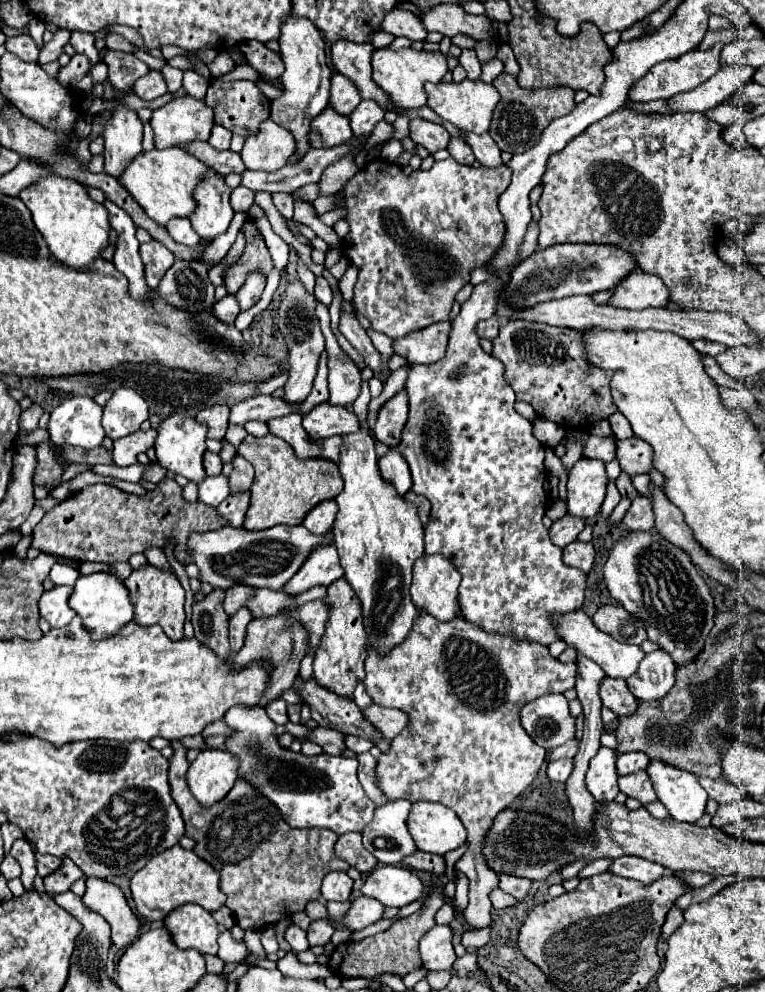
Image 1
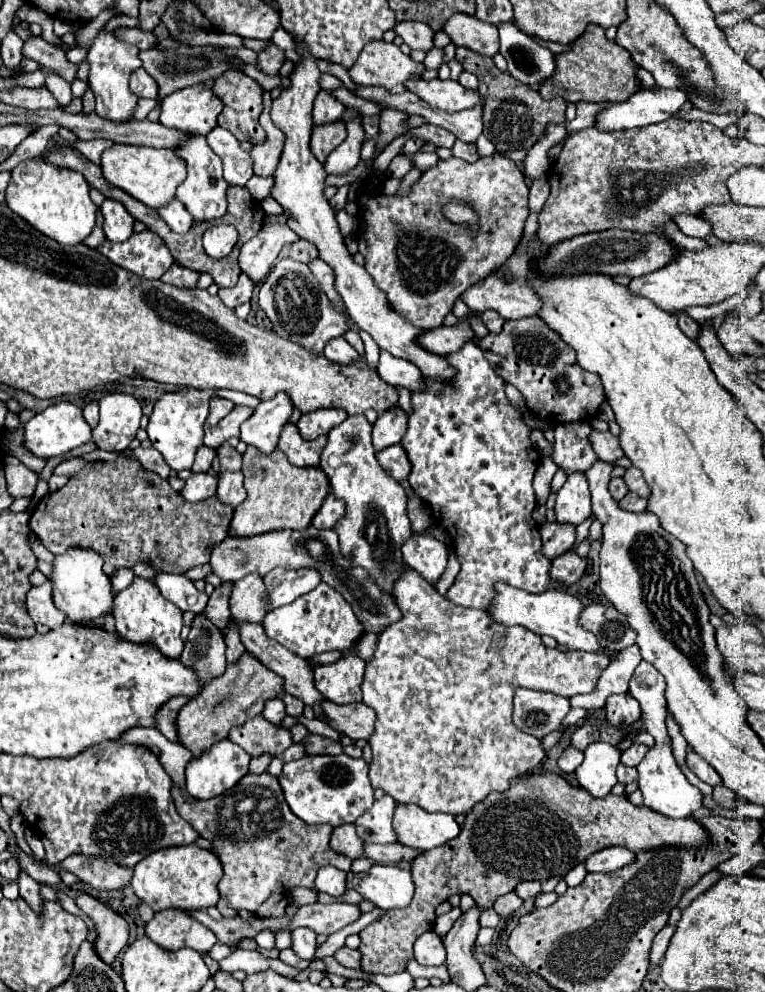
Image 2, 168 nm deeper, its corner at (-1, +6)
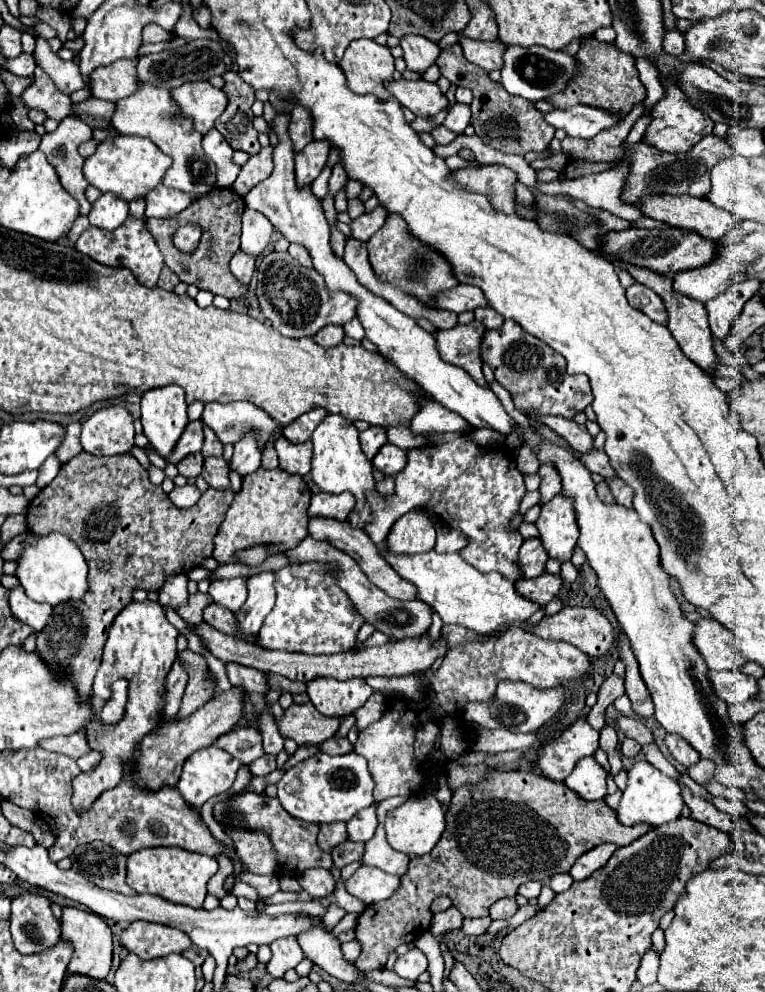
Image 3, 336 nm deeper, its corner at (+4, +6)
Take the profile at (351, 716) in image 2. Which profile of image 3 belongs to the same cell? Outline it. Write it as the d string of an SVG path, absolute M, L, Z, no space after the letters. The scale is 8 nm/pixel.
M308 701L304 705L292 705L284 711L284 717L278 719L282 737L294 739L298 745L304 743L324 743L334 737L340 729L344 717L326 717L316 711Z

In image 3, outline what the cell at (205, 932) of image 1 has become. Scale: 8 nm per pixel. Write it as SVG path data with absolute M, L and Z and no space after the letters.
M136 921L124 929L120 943L140 959L156 959L170 953L182 953L192 947L192 939L184 931L148 921Z

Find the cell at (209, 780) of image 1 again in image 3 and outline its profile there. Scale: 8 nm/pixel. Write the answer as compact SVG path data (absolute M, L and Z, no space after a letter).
M216 745L200 749L184 763L176 787L184 801L200 809L208 799L226 793L232 787L240 765L240 761Z

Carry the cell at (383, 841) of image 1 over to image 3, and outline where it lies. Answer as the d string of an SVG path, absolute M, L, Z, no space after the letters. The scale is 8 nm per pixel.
M370 805L366 809L360 809L350 821L348 821L348 839L350 841L370 841L376 833L378 819L376 819L376 805Z

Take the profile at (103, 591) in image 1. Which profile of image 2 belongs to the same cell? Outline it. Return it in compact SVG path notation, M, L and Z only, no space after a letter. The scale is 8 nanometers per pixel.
M71 547L69 551L53 559L53 571L47 577L53 585L53 603L61 609L73 623L93 621L101 615L113 613L113 589L109 577L101 569L103 561L97 553L91 553L85 547Z

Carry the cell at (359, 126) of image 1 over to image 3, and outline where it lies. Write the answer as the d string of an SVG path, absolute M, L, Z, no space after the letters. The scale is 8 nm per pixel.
M338 163L338 165L332 167L332 177L330 177L330 185L328 185L328 187L330 187L330 193L336 195L338 189L344 187L344 183L346 183L346 171L344 171L344 167Z

